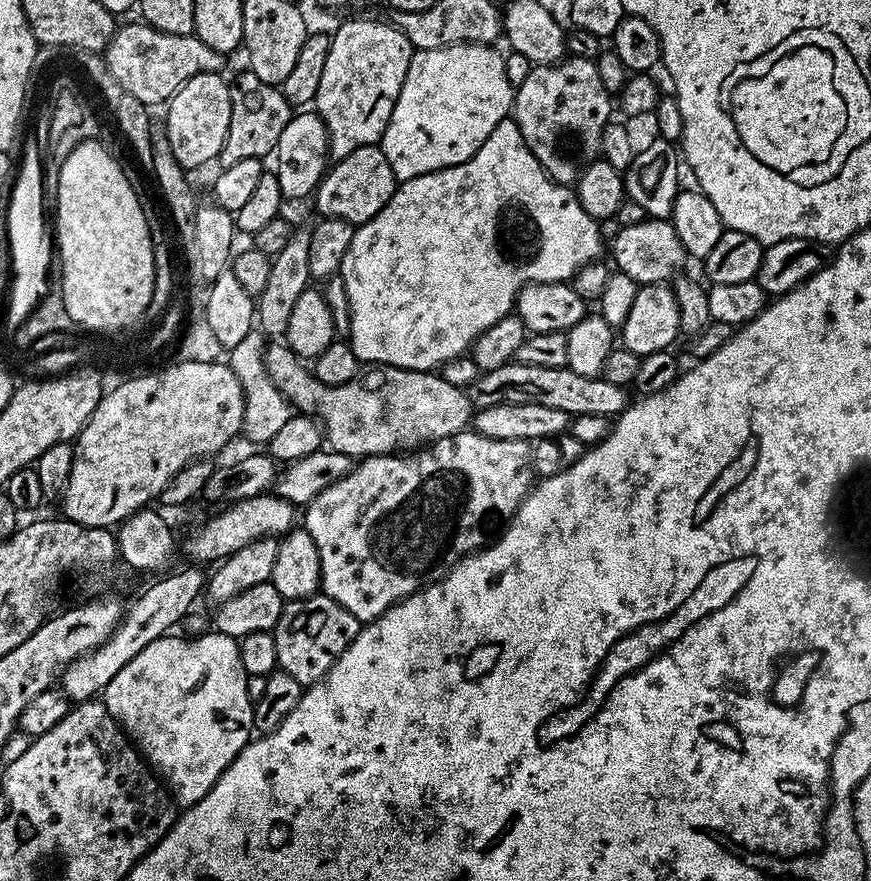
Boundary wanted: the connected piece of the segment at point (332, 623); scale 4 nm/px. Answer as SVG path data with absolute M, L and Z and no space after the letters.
M317 594L285 603L271 634L278 646L279 671L290 674L302 686L316 684L338 662L338 658L354 642L362 622L329 596Z

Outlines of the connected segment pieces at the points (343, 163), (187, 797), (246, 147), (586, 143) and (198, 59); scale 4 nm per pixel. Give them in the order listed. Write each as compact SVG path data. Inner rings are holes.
M371 144L354 150L346 158L335 161L320 179L316 187L314 201L321 217L342 218L354 226L365 224L370 218L390 202L395 194L398 181L394 170L390 170L390 162L386 162L386 154L379 146Z
M209 630L205 636L196 636L193 640L187 640L184 636L176 635L165 634L158 637L154 642L150 642L150 646L146 646L132 661L126 662L126 666L122 667L122 670L119 670L118 674L104 688L102 703L108 707L108 712L116 719L117 724L124 729L124 735L136 745L140 755L162 777L173 801L177 805L187 806L206 798L206 794L212 789L214 782L218 782L218 778L230 766L230 762L234 762L234 758L238 758L238 754L247 746L249 740L253 739L252 709L254 705L250 702L250 694L248 693L249 675L242 666L242 654L237 637L227 636L215 630Z
M251 70L237 78L231 85L232 101L230 102L230 130L226 134L226 142L218 157L220 168L234 166L234 162L242 162L242 158L254 158L263 161L264 156L271 157L278 146L278 137L286 127L286 122L294 115L293 105L288 103L283 91L277 85L262 82L258 74Z
M572 56L559 64L538 64L526 82L514 88L514 119L526 146L544 172L558 184L572 186L600 156L604 127L613 119L614 100L603 88L595 60Z
M143 22L128 24L125 28L124 25L117 27L102 55L110 74L114 74L120 85L130 90L130 94L134 94L134 98L145 106L163 105L181 86L190 82L194 74L220 72L226 60L225 53L210 50L210 46L206 46L206 42L199 40L195 34L166 34Z

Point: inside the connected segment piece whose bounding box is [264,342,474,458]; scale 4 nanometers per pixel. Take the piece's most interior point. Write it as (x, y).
(384, 410)

